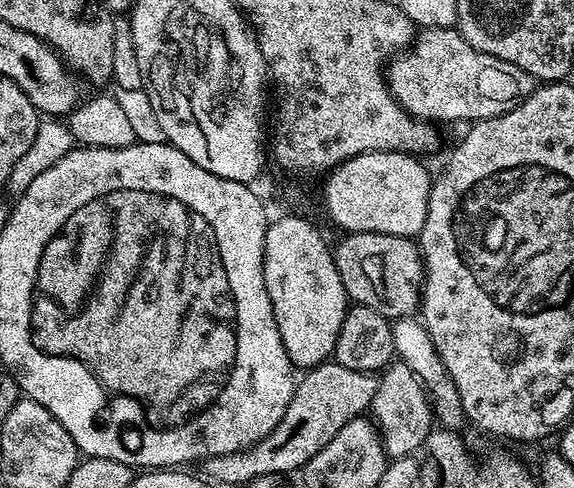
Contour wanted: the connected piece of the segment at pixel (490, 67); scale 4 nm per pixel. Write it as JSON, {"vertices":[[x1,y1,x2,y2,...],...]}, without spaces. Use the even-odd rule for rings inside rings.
{"vertices":[[451,27,418,30,413,42,389,60,385,81,403,110,443,125,450,125,456,118,476,121,506,115,539,85,538,80,519,69,519,65,475,49,460,31]]}

